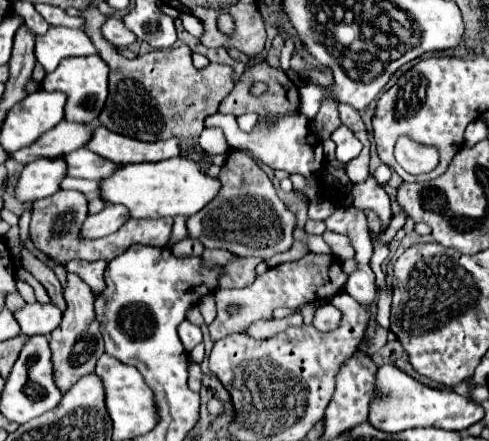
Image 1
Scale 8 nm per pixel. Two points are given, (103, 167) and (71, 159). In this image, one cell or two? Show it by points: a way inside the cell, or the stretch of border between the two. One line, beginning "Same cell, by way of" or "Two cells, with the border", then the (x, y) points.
Same cell, by way of (87, 167)

